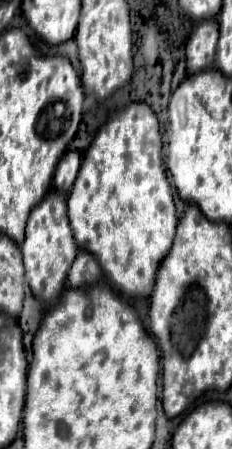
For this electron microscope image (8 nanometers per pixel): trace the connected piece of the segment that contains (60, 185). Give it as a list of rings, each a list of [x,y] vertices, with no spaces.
[[[67,150],[59,164],[57,164],[57,170],[55,170],[55,188],[63,194],[69,194],[71,186],[73,186],[73,180],[79,172],[79,166],[81,166],[81,152],[79,150]]]

